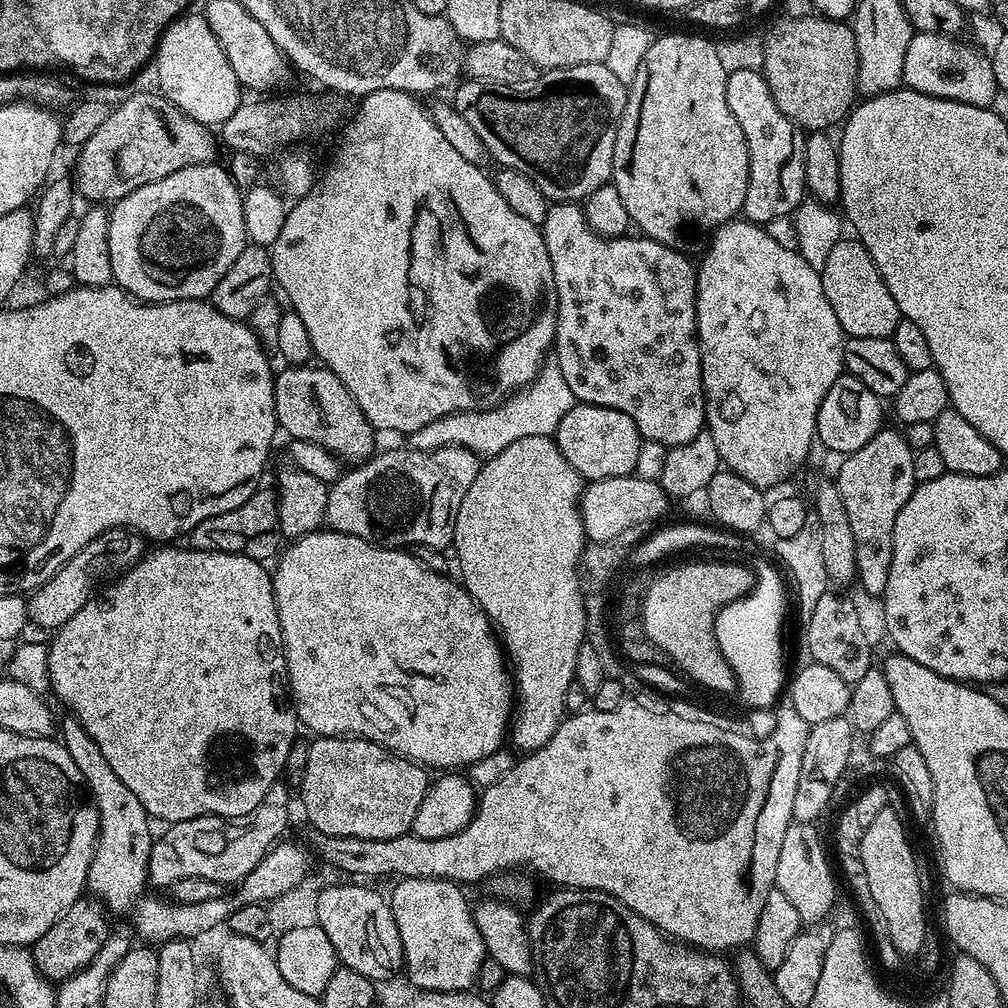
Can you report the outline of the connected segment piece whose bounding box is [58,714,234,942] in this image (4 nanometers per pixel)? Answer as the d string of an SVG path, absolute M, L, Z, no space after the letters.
M68 714L65 717L58 724L59 739L70 758L74 758L74 766L82 770L82 778L87 783L92 803L96 805L100 815L100 833L96 839L96 853L92 855L90 862L87 891L104 903L105 909L112 914L128 912L137 903L132 912L131 923L134 925L135 935L139 939L141 936L144 939L141 941L144 942L193 938L192 936L200 936L203 932L214 931L219 924L221 927L234 907L233 901L227 900L227 895L222 894L218 898L210 898L210 902L197 904L178 904L167 899L155 900L152 896L140 900L140 895L148 884L148 855L154 839L154 831L148 825L148 812L142 802L138 802L133 792L122 783L122 778L114 774L114 769L110 767L110 762L106 762L102 750L98 750L98 742L94 742L94 738L86 734L75 716Z

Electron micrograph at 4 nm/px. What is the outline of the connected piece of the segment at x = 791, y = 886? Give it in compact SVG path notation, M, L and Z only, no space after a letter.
M793 822L788 825L786 838L782 838L782 854L778 854L778 870L775 887L790 898L790 903L798 909L801 921L820 922L832 908L836 900L836 880L820 841L820 832L812 822Z

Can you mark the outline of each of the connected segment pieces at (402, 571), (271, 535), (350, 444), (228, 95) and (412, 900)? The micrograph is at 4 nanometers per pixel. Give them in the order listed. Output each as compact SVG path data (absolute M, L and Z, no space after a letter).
M331 530L306 534L299 540L291 541L279 553L275 561L276 568L274 567L272 572L272 589L284 639L284 658L288 662L290 699L296 709L297 721L303 727L305 724L310 731L316 732L312 734L317 737L349 736L373 740L389 752L404 756L425 769L460 770L501 751L503 744L500 743L503 740L505 743L506 733L510 728L510 717L514 711L514 680L506 663L505 649L494 631L492 621L464 589L463 583L455 579L452 581L450 577L443 576L432 568L424 568L423 562L415 560L410 553L411 551L399 548L384 548L381 544L371 544L362 538Z
M257 490L250 498L246 498L246 502L242 502L242 506L226 510L226 514L218 514L214 518L198 522L198 526L194 526L194 530L187 533L187 543L199 552L233 552L261 562L268 562L268 559L271 561L282 548L278 496L275 491L264 491Z
M288 366L283 369L285 372L277 371L275 373L274 406L276 407L277 425L283 431L285 428L292 440L314 442L327 452L339 456L341 461L348 463L349 460L349 465L355 466L369 459L377 451L378 445L376 445L377 433L366 418L366 414L362 414L358 402L350 394L350 390L346 390L344 383L332 371L323 366L312 367Z
M181 15L172 21L160 37L154 53L159 91L175 108L180 108L199 124L219 126L238 110L242 102L242 86L203 15Z
M404 878L399 881L400 884L393 890L390 895L390 903L392 905L392 913L394 914L394 922L398 926L398 934L402 938L402 950L404 951L403 971L408 972L408 980L413 984L413 989L422 992L467 992L475 985L476 975L478 974L478 966L482 966L486 955L484 943L482 942L482 934L478 934L478 926L472 917L472 908L468 900L464 897L465 889L457 884L455 880L435 880L434 878Z

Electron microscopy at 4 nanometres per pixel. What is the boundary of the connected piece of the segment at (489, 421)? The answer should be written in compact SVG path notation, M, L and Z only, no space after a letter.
M554 358L545 359L534 379L525 387L515 391L502 404L482 412L455 412L449 416L438 418L422 430L407 433L407 447L429 452L439 448L455 446L468 448L481 458L496 456L510 442L518 442L518 438L542 436L555 433L558 422L577 403L576 395L566 386L566 378L562 378L562 370Z

